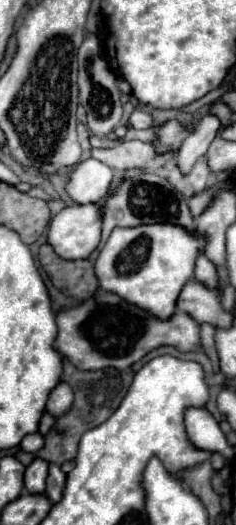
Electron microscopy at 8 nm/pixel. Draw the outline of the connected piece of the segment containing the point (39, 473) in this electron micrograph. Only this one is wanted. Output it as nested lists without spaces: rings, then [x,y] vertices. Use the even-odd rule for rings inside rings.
[[[35,459],[25,471],[25,489],[27,489],[27,493],[43,493],[47,475],[49,475],[49,463],[43,461],[43,459]]]

